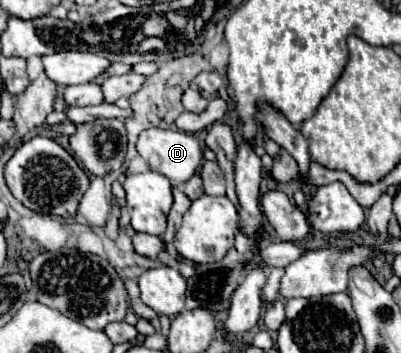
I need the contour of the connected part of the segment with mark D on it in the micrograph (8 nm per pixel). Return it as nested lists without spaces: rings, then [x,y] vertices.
[[[148,128],[144,132],[140,132],[138,136],[138,154],[146,160],[146,164],[150,166],[150,170],[170,178],[172,182],[176,184],[182,184],[186,182],[190,176],[196,174],[196,170],[200,168],[202,164],[202,148],[198,144],[198,140],[194,138],[194,134],[188,134],[188,132],[182,132],[178,128],[168,128],[168,130],[162,130],[162,128]]]

